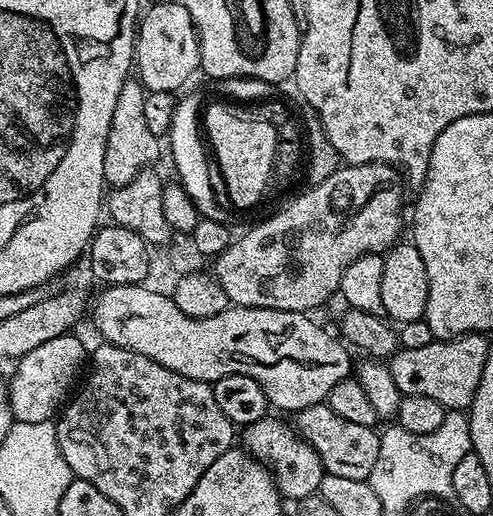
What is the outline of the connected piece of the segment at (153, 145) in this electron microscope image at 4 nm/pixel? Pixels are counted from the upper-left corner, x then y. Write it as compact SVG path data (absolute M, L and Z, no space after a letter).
M130 77L122 85L122 93L118 93L118 101L114 105L114 117L110 117L110 133L106 137L106 153L102 161L104 170L104 182L109 188L115 189L134 181L140 171L147 171L153 166L152 163L160 155L161 140L154 133L150 133L150 128L146 122L145 106L148 92L144 89L144 84L139 78Z

